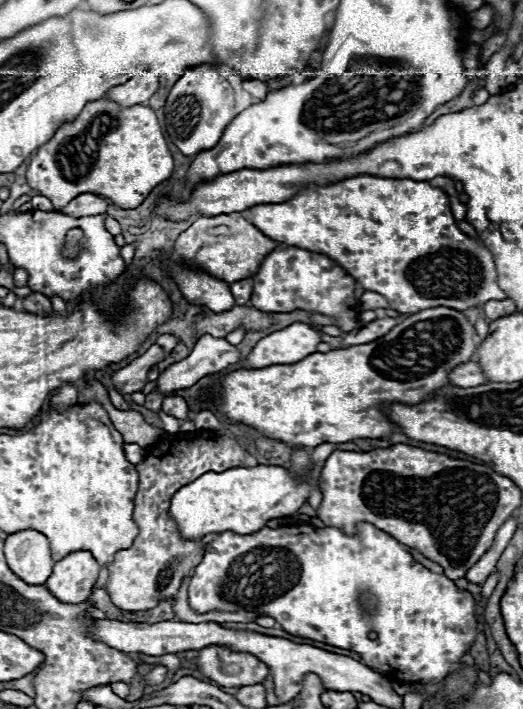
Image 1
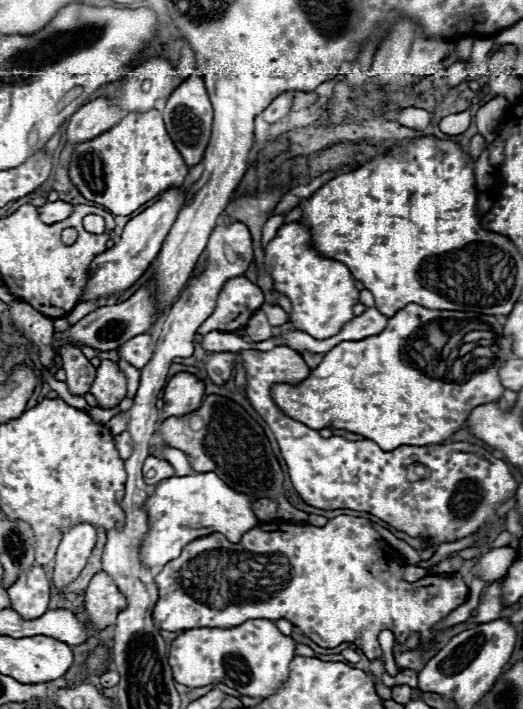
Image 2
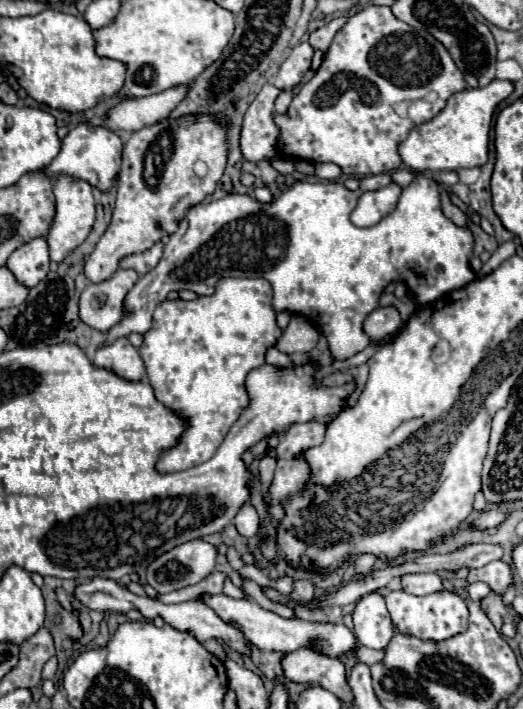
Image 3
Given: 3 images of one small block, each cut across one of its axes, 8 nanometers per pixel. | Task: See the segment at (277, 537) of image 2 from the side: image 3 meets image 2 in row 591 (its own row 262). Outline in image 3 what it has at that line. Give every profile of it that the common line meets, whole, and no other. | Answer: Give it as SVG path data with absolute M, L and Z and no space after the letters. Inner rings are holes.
M390 174L364 176L360 178L358 190L346 190L340 182L296 182L282 190L270 204L262 204L246 194L228 194L222 200L212 200L190 208L186 216L186 234L174 250L172 242L168 242L156 268L144 274L128 292L126 306L132 310L132 316L126 316L120 324L116 324L106 334L104 344L110 344L114 338L128 336L132 332L146 334L148 328L152 328L152 312L156 310L156 304L162 304L172 290L192 290L200 296L210 296L222 278L264 278L272 286L274 312L286 310L308 316L328 338L334 358L344 360L364 350L370 344L370 338L364 332L364 320L378 308L380 294L392 280L406 282L409 291L414 294L415 303L426 305L436 302L440 296L456 288L464 288L476 278L468 264L468 256L472 254L472 234L468 228L458 228L442 214L438 184L432 178L416 174L414 180L402 190L396 210L386 214L378 224L370 228L358 228L350 222L350 212L356 208L360 194L382 188L388 182L392 182Z

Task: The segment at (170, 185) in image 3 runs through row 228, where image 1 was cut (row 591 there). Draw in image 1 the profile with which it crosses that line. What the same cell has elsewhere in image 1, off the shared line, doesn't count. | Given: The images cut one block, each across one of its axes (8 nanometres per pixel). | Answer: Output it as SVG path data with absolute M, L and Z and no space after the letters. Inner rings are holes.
M208 430L186 432L186 434L182 434L182 432L164 434L164 438L160 442L156 442L154 446L148 448L148 454L146 454L144 462L136 464L136 470L140 474L138 492L136 492L136 498L134 498L134 522L138 526L138 536L136 536L134 544L128 550L120 550L116 554L114 562L110 564L110 574L108 574L108 582L106 582L106 592L108 592L108 596L110 596L110 600L116 608L122 608L122 610L148 610L148 608L158 606L158 602L162 602L164 598L176 596L176 590L178 590L182 578L192 572L192 566L196 566L196 562L200 562L204 544L208 544L218 534L206 534L202 540L184 540L184 538L180 538L180 534L176 530L176 524L172 522L172 518L168 518L170 498L180 486L186 486L188 482L194 482L196 478L200 478L206 472L224 472L228 468L242 466L244 464L244 454L246 452L236 442L236 438L232 438L230 434L218 436L218 434L208 432Z

